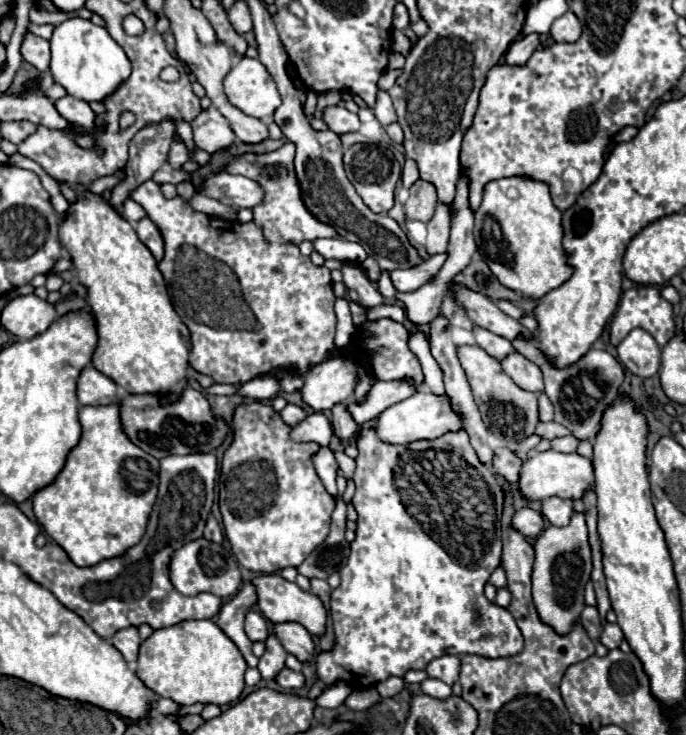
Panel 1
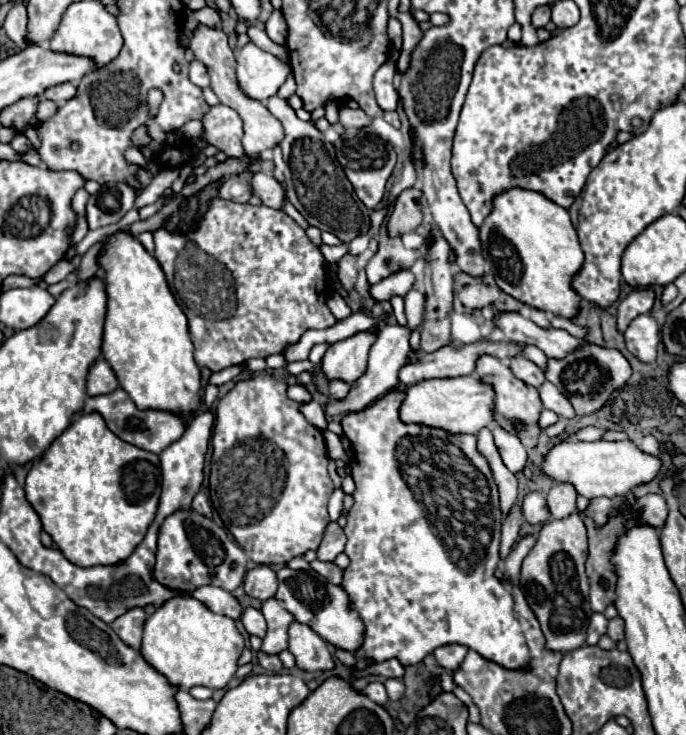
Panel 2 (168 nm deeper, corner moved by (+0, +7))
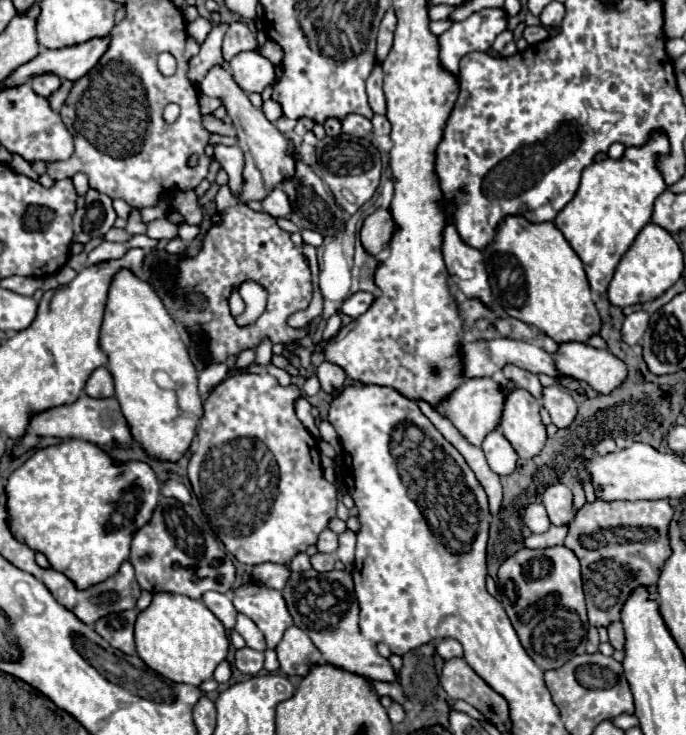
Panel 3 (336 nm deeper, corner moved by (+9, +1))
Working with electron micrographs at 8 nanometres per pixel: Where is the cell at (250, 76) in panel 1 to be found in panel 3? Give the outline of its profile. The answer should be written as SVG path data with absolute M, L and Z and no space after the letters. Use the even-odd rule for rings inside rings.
M242 51L242 53L238 53L230 61L230 69L232 69L234 81L240 85L240 89L244 93L262 93L264 87L270 87L274 83L274 65L270 63L270 59L266 59L258 51Z

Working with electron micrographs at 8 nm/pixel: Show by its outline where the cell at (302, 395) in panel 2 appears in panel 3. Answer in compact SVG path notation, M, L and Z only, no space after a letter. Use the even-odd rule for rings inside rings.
M300 397L300 399L296 401L296 415L298 415L298 419L304 423L304 427L308 427L308 431L310 431L316 439L320 439L320 431L318 431L316 423L314 423L314 417L312 417L310 409L312 409L312 405L310 405L304 397Z

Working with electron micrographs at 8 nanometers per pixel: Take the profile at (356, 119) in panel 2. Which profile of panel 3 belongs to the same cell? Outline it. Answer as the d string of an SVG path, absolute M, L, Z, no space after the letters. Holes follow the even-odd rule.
M348 115L342 121L342 131L344 133L350 133L350 135L366 137L366 135L372 133L372 123L366 117L362 117L362 115Z

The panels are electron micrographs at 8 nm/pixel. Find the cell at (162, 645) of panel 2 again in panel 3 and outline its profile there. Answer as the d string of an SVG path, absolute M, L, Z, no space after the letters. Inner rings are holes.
M154 593L152 603L136 619L136 651L140 659L174 683L200 685L210 679L228 655L228 635L216 615L198 599L176 593Z

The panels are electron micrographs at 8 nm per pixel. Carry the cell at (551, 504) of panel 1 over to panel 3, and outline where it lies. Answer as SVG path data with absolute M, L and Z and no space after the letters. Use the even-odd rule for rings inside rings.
M562 483L548 487L542 495L542 503L548 511L552 525L568 525L576 517L572 491Z

